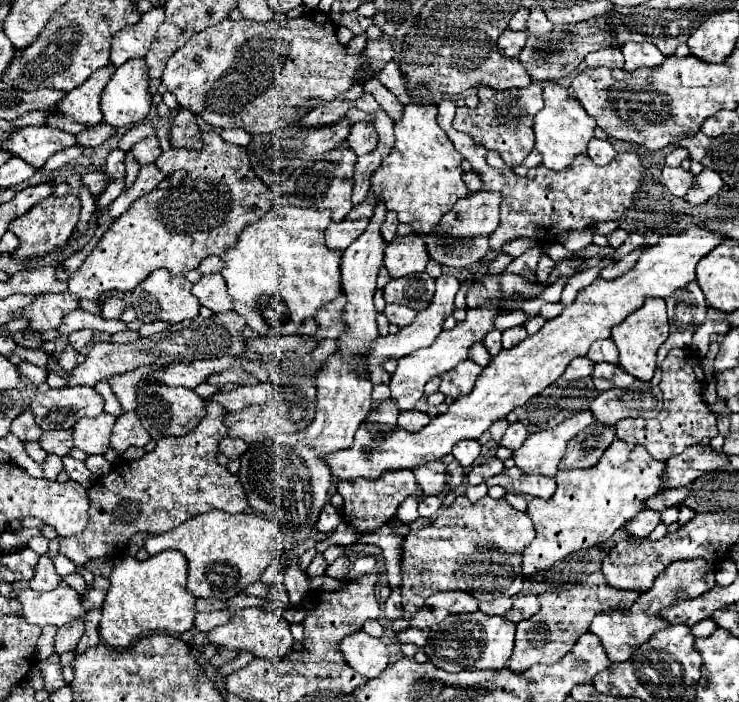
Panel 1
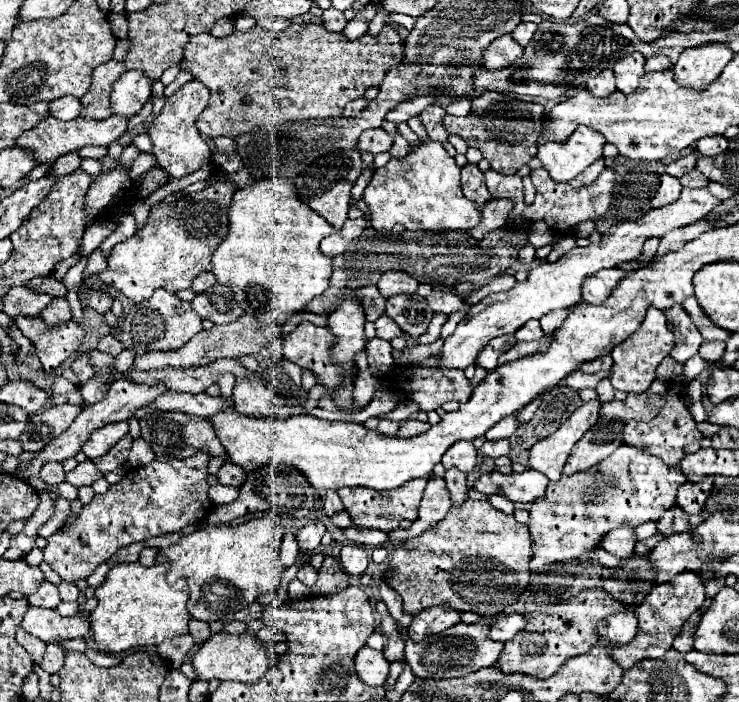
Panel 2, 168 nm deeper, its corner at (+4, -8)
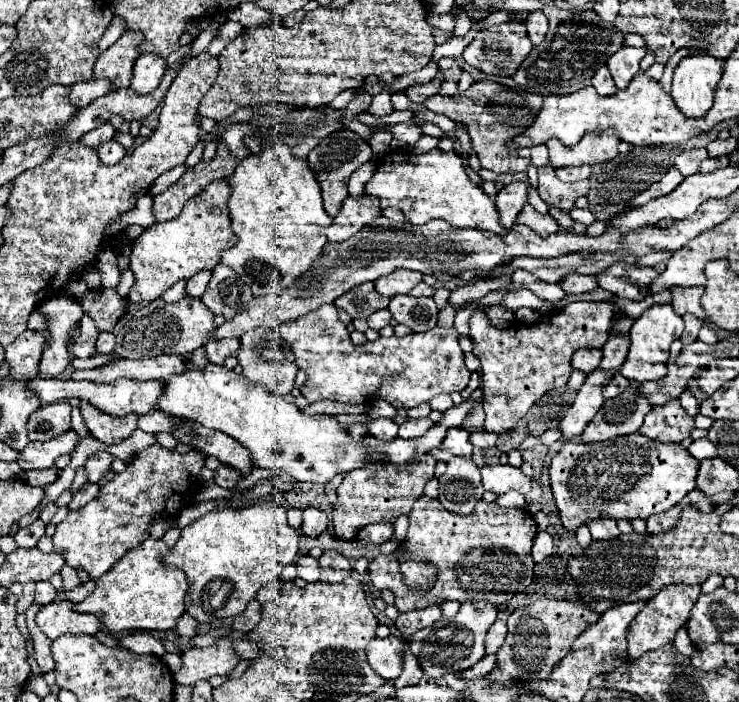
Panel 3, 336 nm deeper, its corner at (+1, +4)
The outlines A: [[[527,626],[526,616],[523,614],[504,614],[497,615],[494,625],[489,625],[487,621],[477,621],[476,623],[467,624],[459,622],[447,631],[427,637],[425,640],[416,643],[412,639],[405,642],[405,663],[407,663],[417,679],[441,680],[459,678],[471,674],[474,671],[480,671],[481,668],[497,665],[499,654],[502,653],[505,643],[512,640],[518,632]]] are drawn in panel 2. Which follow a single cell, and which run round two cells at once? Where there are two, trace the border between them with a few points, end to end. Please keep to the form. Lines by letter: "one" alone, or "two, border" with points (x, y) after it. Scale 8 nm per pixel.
A: two, border (490, 626), (488, 635), (504, 643)

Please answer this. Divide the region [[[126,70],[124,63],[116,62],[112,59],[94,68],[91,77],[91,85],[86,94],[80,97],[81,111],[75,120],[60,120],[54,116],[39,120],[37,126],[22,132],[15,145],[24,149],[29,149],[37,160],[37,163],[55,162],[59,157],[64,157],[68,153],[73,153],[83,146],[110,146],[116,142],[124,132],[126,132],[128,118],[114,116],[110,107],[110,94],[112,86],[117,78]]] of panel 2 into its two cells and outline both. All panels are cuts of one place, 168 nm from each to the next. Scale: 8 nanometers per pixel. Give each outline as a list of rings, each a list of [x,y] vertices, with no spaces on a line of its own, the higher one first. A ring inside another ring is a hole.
[[[114,59],[94,68],[90,88],[79,99],[81,102],[79,117],[105,120],[113,116],[109,102],[112,86],[125,70],[124,63],[116,62]]]
[[[114,115],[105,120],[90,120],[82,117],[76,117],[75,120],[60,120],[54,116],[48,116],[39,120],[34,128],[22,132],[16,139],[15,145],[29,149],[35,155],[37,163],[55,162],[59,157],[73,153],[83,146],[110,146],[126,132],[128,122],[128,118]]]

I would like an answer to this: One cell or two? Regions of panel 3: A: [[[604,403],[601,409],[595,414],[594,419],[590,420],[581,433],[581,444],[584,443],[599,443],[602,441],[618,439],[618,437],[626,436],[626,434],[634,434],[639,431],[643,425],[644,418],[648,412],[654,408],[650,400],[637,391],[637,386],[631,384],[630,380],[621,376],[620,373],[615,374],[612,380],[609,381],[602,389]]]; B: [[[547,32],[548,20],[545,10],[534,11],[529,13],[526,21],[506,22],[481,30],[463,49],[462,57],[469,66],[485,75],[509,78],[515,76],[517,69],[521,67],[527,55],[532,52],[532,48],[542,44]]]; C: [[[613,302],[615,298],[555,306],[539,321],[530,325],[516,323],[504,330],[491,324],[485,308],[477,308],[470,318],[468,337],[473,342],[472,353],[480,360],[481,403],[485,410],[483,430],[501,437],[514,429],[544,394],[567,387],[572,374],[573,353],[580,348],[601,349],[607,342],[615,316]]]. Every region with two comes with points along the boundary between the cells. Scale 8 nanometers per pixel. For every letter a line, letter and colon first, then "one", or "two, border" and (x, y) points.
A: two, border (631, 384), (621, 393), (604, 399)
B: two, border (524, 21), (526, 36), (534, 45)
C: one

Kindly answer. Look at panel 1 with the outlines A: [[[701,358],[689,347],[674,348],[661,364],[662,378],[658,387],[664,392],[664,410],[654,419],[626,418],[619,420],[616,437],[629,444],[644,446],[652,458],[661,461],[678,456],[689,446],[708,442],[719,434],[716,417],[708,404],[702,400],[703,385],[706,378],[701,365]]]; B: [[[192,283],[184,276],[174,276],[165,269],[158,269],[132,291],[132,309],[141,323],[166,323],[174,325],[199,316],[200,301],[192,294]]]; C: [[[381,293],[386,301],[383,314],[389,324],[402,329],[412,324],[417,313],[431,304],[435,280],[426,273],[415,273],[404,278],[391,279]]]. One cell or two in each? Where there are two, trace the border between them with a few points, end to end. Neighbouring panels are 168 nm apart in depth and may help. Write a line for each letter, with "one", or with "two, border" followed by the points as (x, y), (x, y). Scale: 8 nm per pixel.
A: one
B: one
C: two, border (386, 303), (401, 303), (417, 312)

